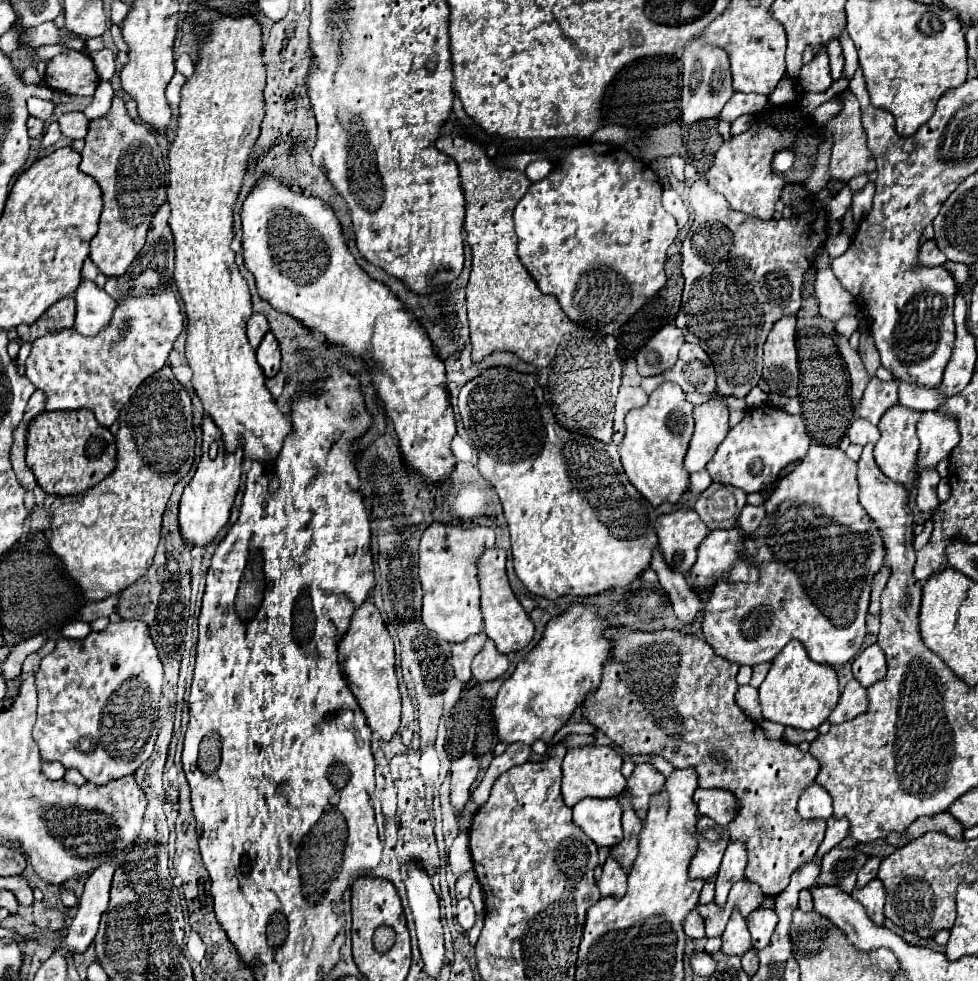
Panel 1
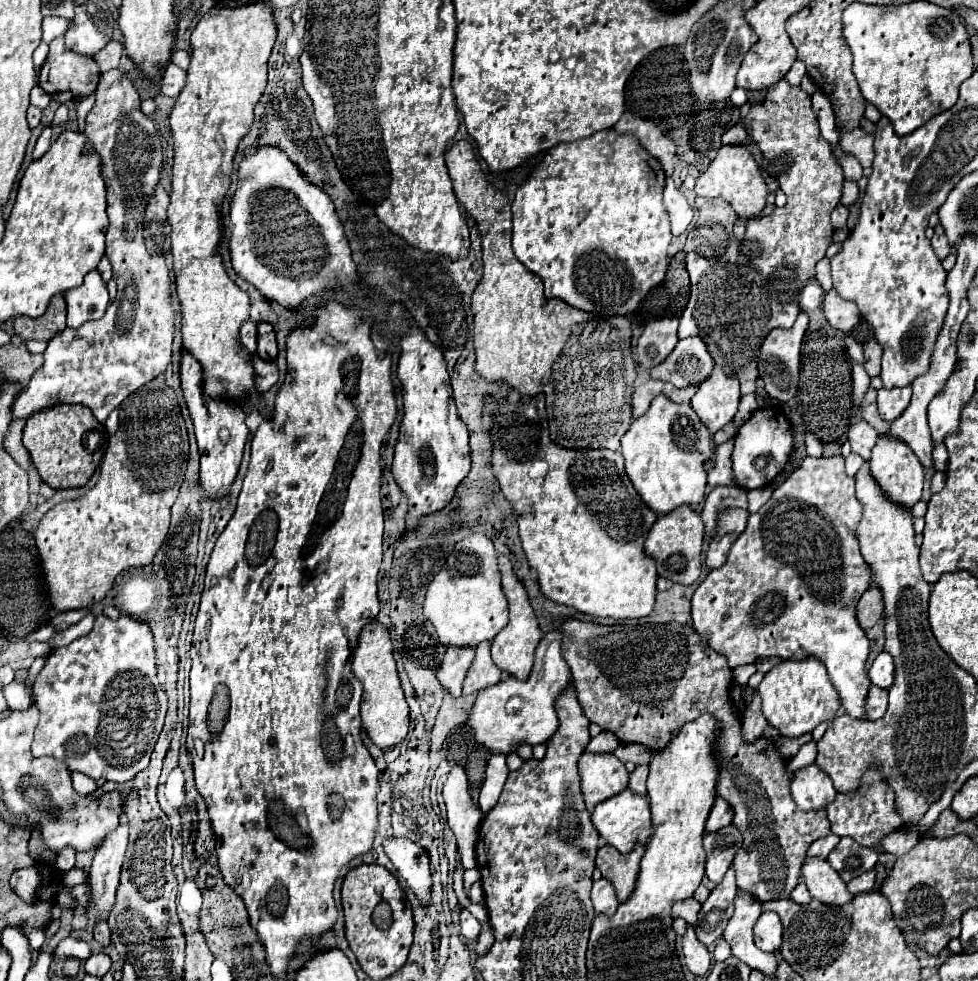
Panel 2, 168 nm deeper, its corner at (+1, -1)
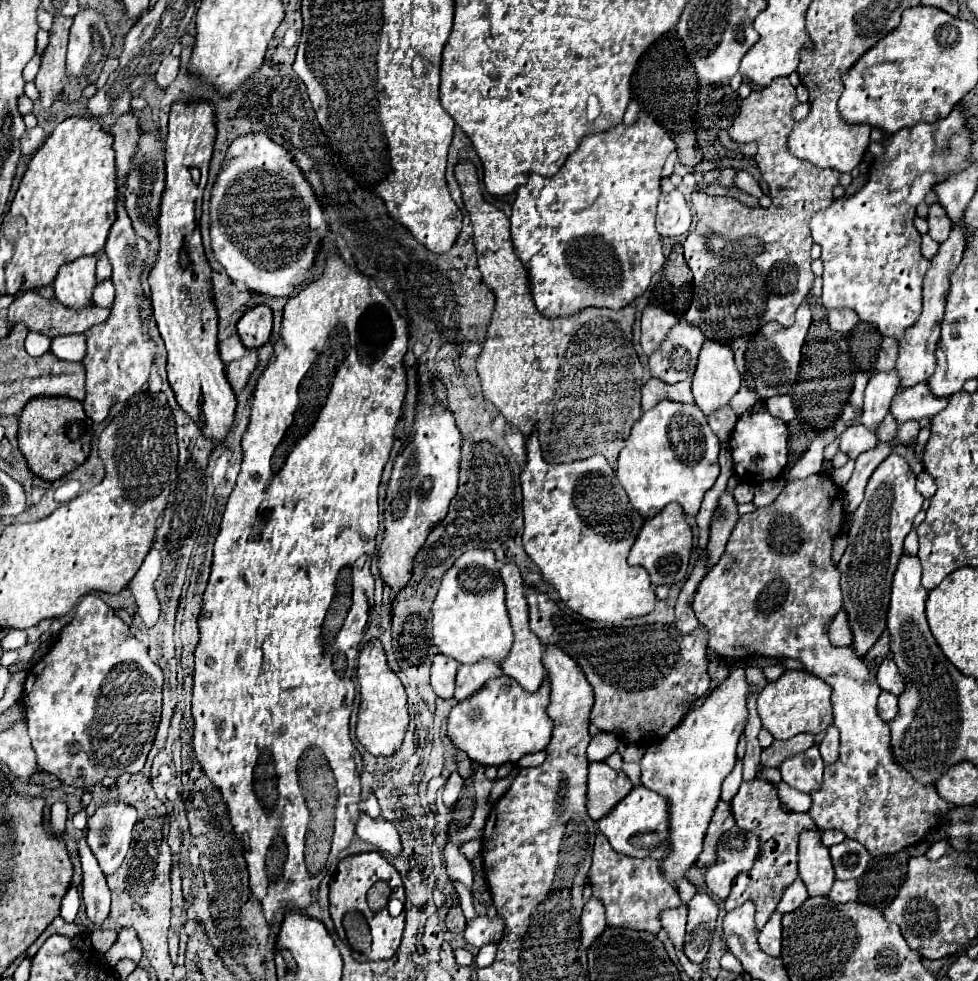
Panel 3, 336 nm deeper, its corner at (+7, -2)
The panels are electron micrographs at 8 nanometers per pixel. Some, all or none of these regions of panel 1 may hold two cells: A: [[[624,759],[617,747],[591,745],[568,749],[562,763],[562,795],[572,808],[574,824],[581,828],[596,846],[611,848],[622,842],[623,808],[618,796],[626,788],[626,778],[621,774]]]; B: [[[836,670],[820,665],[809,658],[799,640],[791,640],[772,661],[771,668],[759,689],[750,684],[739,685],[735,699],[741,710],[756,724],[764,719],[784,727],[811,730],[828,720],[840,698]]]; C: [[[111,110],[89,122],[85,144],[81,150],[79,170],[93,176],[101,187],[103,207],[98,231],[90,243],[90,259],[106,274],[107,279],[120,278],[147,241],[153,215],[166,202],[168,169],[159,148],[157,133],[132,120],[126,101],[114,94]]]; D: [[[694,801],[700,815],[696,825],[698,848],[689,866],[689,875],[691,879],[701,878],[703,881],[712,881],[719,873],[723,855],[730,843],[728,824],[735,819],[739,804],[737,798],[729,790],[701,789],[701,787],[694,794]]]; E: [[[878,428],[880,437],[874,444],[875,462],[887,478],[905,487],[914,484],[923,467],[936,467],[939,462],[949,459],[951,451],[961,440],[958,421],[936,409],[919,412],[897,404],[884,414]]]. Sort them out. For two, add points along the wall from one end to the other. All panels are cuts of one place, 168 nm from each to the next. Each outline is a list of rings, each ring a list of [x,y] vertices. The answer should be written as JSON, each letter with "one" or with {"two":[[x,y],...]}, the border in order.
{"A":{"two":[[617,797],[584,797],[572,808]]},"B":{"two":[[758,689],[757,699],[761,708],[761,715],[764,718]]},"C":"one","D":{"two":[[700,816],[707,815],[715,822],[727,827]]},"E":{"two":[[921,412],[915,425],[916,436],[919,440],[915,464],[915,471],[917,473]]}}

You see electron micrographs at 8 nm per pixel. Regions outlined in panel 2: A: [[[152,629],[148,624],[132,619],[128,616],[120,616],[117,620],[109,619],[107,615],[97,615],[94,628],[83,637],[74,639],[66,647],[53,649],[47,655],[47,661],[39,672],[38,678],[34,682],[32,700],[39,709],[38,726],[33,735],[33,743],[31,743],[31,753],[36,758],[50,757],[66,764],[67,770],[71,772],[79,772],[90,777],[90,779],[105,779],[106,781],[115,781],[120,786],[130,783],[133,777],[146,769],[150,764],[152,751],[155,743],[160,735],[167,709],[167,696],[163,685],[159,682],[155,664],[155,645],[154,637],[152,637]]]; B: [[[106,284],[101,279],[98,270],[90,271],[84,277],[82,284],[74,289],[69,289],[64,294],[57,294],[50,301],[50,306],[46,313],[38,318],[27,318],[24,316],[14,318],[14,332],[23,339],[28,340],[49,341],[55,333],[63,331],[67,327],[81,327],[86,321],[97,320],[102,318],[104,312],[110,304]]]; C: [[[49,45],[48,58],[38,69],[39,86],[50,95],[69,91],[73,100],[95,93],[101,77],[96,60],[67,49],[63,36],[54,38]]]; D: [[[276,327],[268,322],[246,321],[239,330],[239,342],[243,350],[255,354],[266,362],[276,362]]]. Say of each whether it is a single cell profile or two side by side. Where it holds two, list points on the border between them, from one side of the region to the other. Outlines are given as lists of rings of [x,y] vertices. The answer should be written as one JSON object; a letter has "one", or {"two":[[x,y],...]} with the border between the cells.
{"A":"one","B":{"two":[[63,294],[66,310],[67,325]]},"C":"one","D":{"two":[[258,322],[256,338],[255,353]]}}

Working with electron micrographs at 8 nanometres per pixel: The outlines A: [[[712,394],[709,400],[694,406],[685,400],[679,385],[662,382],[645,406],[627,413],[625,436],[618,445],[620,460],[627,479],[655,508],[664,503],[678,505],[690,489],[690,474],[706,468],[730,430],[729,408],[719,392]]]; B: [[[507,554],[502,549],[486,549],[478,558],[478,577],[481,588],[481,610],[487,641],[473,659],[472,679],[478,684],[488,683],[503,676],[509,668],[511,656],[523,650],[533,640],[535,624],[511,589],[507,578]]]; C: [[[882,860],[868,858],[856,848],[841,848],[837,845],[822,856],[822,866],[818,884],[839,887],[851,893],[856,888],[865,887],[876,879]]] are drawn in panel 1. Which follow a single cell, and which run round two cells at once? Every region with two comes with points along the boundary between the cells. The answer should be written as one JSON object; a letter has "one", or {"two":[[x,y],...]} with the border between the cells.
{"A":{"two":[[694,406],[692,408],[693,433],[683,461],[684,467],[690,473]]},"B":{"two":[[488,639],[500,653],[510,656]]},"C":{"two":[[868,858],[858,870],[855,880],[856,886]]}}

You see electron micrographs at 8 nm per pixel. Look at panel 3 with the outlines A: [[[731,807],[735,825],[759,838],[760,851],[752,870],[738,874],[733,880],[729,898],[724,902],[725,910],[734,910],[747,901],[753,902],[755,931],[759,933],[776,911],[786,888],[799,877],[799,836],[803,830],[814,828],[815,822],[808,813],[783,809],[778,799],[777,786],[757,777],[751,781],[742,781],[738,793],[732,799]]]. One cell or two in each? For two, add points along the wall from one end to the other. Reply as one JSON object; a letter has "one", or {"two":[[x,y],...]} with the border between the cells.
{"A":"one"}

